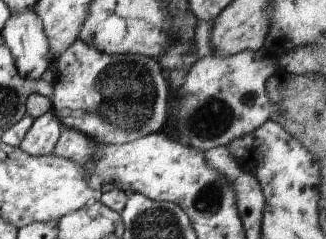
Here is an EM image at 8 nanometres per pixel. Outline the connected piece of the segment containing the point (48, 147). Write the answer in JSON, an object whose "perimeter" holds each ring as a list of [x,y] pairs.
{"perimeter":[[[51,109],[34,119],[33,125],[21,141],[20,149],[33,156],[51,155],[63,129],[59,117]]]}

